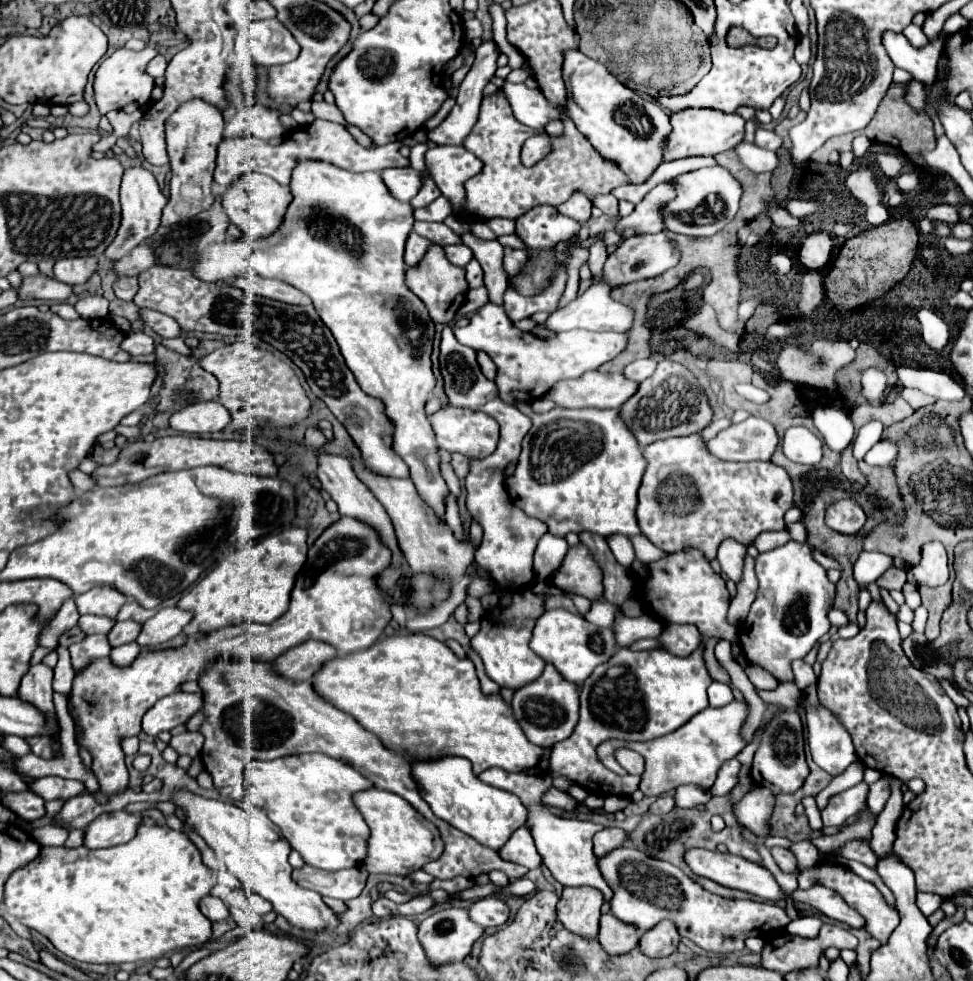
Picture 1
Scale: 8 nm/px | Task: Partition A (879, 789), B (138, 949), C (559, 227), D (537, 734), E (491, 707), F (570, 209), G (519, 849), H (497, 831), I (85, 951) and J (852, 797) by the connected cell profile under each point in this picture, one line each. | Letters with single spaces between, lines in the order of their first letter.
A
B I
C
D
E
F
G
H
J

